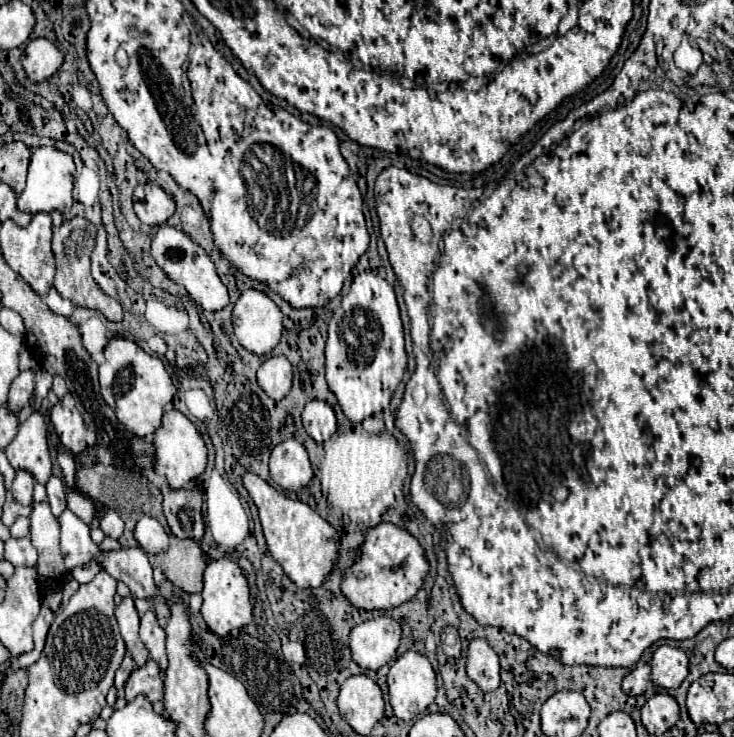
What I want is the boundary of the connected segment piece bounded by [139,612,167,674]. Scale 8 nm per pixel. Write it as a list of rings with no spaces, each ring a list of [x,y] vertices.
[[[147,612],[141,618],[141,628],[139,628],[139,636],[143,640],[143,644],[149,650],[149,656],[153,660],[157,660],[161,674],[167,668],[167,652],[165,652],[165,632],[157,622],[157,616],[153,612]]]

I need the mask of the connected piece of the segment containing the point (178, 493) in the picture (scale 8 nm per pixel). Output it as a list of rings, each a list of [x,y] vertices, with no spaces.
[[[169,484],[161,488],[163,510],[171,532],[179,538],[201,540],[205,532],[203,520],[203,496],[197,488],[179,488],[173,490]]]

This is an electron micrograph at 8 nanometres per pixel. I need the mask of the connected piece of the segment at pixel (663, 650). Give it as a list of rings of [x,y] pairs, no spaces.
[[[659,646],[651,660],[653,684],[659,688],[677,688],[689,674],[689,660],[683,650],[673,646]]]

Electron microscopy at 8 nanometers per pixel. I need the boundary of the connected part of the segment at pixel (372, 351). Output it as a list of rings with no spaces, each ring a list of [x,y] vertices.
[[[363,270],[353,278],[349,292],[329,320],[325,358],[327,384],[351,422],[363,422],[363,418],[389,406],[407,370],[407,352],[395,290],[377,272]]]

